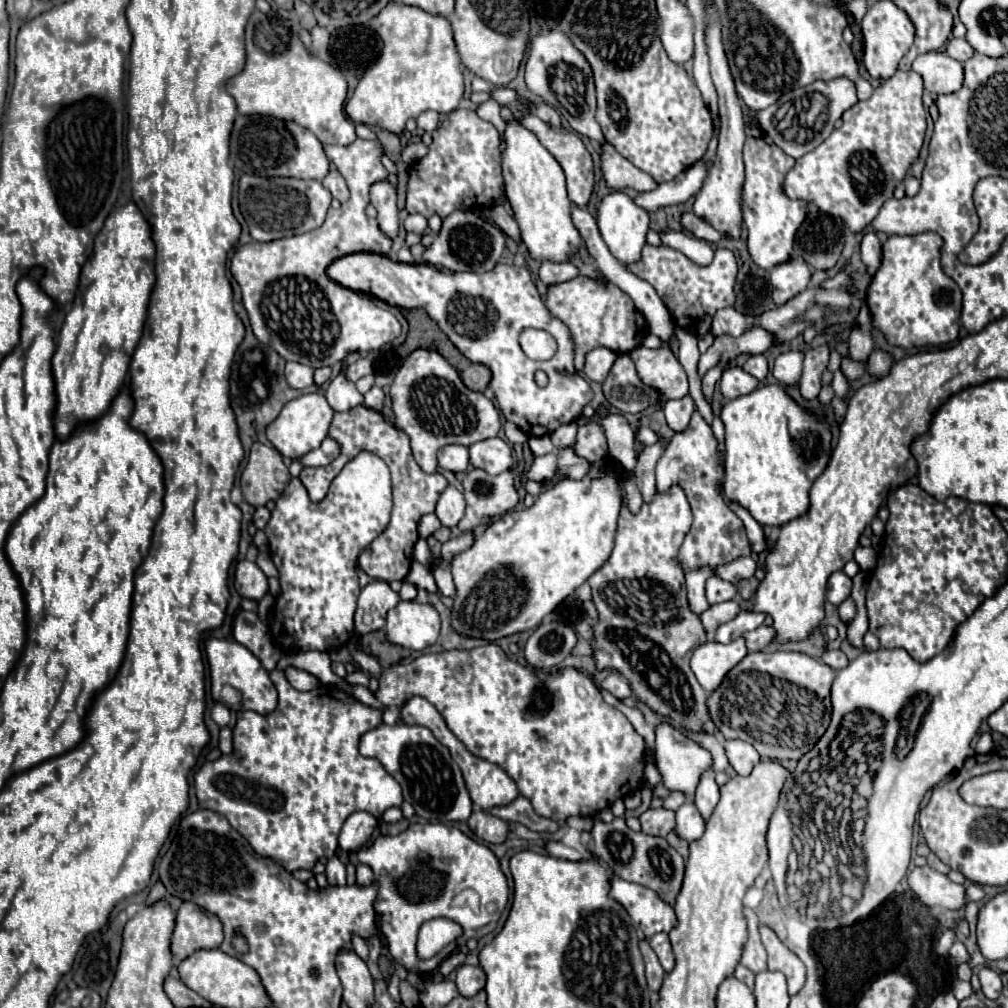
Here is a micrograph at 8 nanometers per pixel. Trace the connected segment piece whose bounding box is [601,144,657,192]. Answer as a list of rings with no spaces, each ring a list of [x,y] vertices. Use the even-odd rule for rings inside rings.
[[[603,144],[601,170],[603,170],[603,178],[613,190],[633,188],[637,192],[647,192],[647,190],[657,188],[657,182],[653,180],[651,174],[645,174],[643,170],[633,166],[611,144]]]

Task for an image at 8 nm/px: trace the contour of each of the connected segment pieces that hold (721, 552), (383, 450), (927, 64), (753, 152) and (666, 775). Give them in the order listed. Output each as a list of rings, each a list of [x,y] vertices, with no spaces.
[[[699,412],[693,414],[687,430],[671,438],[665,454],[657,462],[655,474],[657,474],[657,492],[665,494],[665,490],[677,484],[683,488],[693,510],[693,526],[685,536],[685,542],[681,544],[681,550],[677,554],[677,562],[685,572],[697,570],[701,566],[715,568],[751,554],[743,522],[727,508],[721,494],[717,492],[717,484],[723,478],[723,466],[719,464],[717,440],[713,436],[713,430],[701,418]]]
[[[355,406],[347,412],[335,412],[335,418],[329,428],[329,436],[335,438],[341,444],[341,454],[335,458],[331,464],[321,466],[321,468],[303,468],[299,478],[303,486],[309,492],[309,498],[313,502],[321,502],[327,496],[329,484],[333,478],[343,470],[347,462],[351,462],[359,452],[373,452],[377,454],[391,470],[393,478],[393,512],[391,512],[391,522],[389,526],[361,552],[359,556],[359,568],[383,582],[393,582],[393,580],[405,580],[413,562],[413,544],[417,542],[417,522],[421,516],[429,514],[435,510],[435,504],[443,490],[447,488],[447,480],[441,474],[425,474],[421,466],[417,466],[411,446],[409,446],[409,436],[403,430],[397,430],[393,424],[389,424],[377,410],[369,410],[367,406]]]
[[[927,52],[913,62],[913,70],[923,76],[925,90],[935,94],[957,92],[963,84],[963,64],[945,52]]]
[[[747,124],[749,136],[743,148],[743,162],[745,162],[745,182],[743,182],[743,222],[749,230],[749,254],[755,264],[769,270],[791,256],[793,238],[797,228],[803,224],[809,202],[793,200],[785,194],[785,174],[795,166],[795,158],[787,156],[775,144],[767,144],[763,136],[751,134],[751,124]]]
[[[663,722],[655,728],[655,748],[657,748],[657,768],[663,776],[663,784],[669,790],[681,790],[687,794],[687,800],[693,800],[693,790],[705,770],[711,768],[711,754],[701,744],[691,740],[683,730],[673,728]]]

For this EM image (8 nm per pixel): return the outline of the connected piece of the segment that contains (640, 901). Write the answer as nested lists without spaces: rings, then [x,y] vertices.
[[[613,878],[609,894],[625,906],[631,920],[645,934],[645,938],[651,938],[657,932],[671,932],[677,926],[677,914],[673,906],[661,902],[657,892],[649,890],[647,886]]]

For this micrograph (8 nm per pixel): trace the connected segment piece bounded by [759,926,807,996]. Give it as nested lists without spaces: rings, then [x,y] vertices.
[[[759,928],[761,932],[761,940],[763,940],[763,946],[769,954],[769,970],[773,972],[781,972],[785,974],[787,978],[787,986],[789,986],[789,996],[795,996],[805,980],[807,980],[807,974],[805,974],[805,964],[799,960],[797,954],[793,954],[777,936],[771,928]]]

